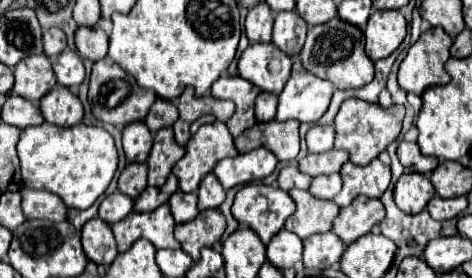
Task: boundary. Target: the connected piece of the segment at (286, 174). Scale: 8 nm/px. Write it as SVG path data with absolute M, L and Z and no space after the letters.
M292 165L284 167L284 169L280 171L280 175L278 175L278 185L280 185L280 189L284 189L284 191L290 191L290 189L294 189L294 187L298 187L298 189L308 189L308 187L310 187L310 181L312 181L312 177L300 173L298 167L292 167Z

